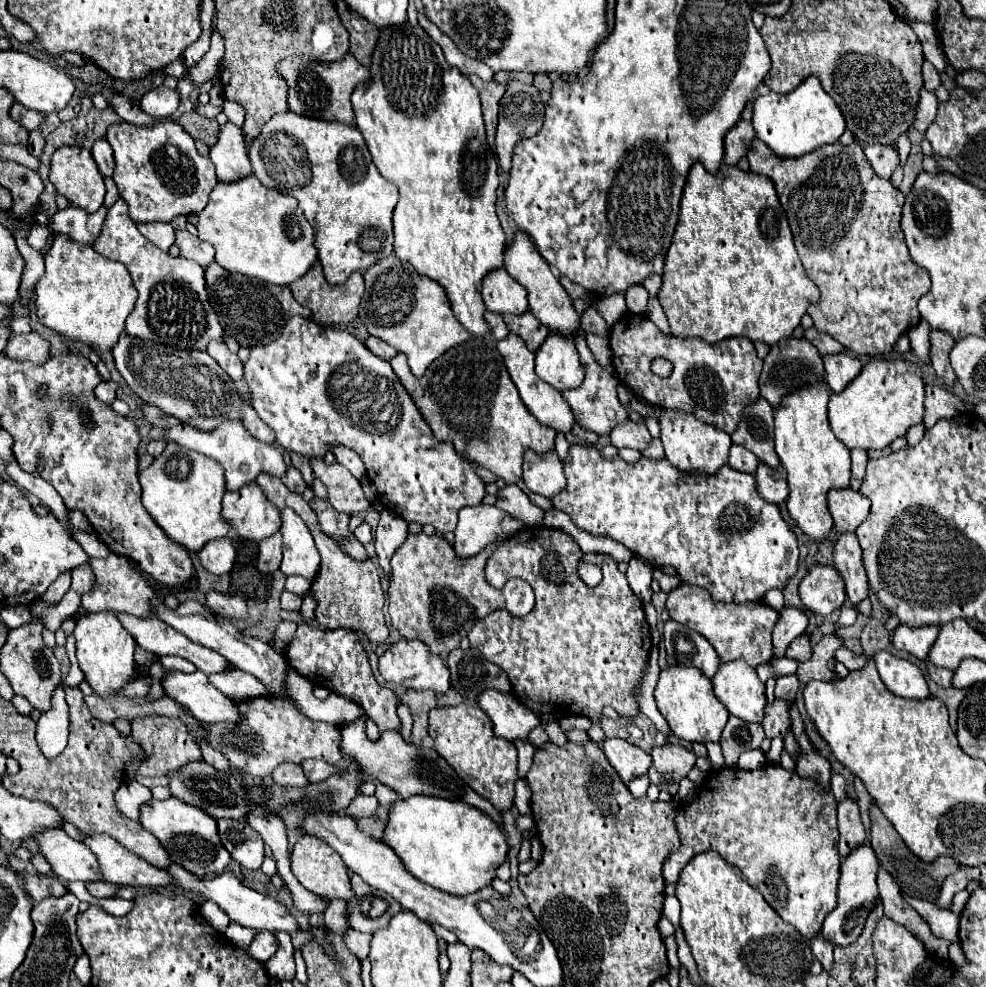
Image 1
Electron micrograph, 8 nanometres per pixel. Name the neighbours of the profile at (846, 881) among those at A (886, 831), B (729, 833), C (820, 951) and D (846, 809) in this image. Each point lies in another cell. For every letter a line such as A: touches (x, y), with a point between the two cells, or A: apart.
A: touches (874, 853)
B: touches (837, 898)
C: touches (826, 940)
D: touches (852, 851)

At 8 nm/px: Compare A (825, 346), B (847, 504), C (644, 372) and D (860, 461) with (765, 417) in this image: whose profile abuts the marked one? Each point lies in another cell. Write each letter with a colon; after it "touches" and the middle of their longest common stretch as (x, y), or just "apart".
A: apart
B: apart
C: touches (742, 413)
D: apart

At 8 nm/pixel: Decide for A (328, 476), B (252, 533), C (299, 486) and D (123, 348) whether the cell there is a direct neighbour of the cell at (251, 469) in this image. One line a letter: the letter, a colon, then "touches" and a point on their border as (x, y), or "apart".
A: apart
B: touches (240, 488)
C: touches (285, 473)
D: touches (226, 421)

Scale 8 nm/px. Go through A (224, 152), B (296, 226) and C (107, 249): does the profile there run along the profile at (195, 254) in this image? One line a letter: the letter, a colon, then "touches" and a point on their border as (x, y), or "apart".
A: apart
B: touches (209, 243)
C: touches (192, 260)

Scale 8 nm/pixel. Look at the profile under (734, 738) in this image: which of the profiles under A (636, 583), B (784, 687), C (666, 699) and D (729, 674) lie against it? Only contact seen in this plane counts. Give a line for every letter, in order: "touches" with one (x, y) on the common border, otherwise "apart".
A: apart
B: apart
C: touches (723, 728)
D: touches (744, 720)

